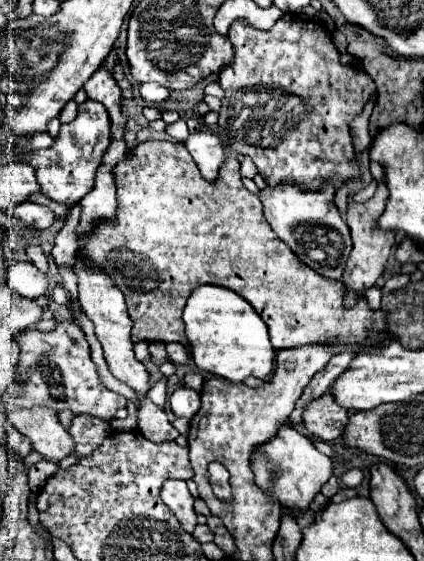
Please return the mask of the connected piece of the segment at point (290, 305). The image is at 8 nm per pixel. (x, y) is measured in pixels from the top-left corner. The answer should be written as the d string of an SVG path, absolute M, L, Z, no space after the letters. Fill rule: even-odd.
M145 141L145 143L139 143L135 153L129 155L123 163L119 163L115 167L115 183L117 183L117 219L115 221L107 221L107 223L101 223L95 233L91 233L87 239L85 239L85 249L87 249L87 255L99 265L103 265L107 269L107 273L111 275L111 279L115 281L115 285L123 291L125 295L125 303L127 303L127 313L133 321L133 329L131 329L131 339L133 343L137 341L147 341L147 343L155 343L155 341L161 341L161 343L183 343L187 347L187 351L191 351L189 343L187 343L187 337L185 337L185 325L183 325L183 319L181 319L181 313L183 313L183 307L185 307L185 301L187 297L191 295L193 289L197 289L199 285L217 285L217 287L225 287L225 289L231 289L235 293L239 293L245 301L251 303L251 307L259 313L259 317L267 323L269 327L269 337L271 337L271 343L275 349L283 349L283 347L303 347L303 345L379 345L383 343L381 341L381 333L389 333L389 325L387 325L387 317L383 313L383 309L379 311L371 311L367 299L363 295L359 295L357 303L351 305L351 307L345 307L343 299L345 299L345 285L343 281L335 281L335 279L327 279L315 271L311 271L311 267L307 267L303 261L299 261L299 257L293 255L293 251L271 231L269 223L265 221L263 217L263 211L261 211L261 201L257 195L249 193L245 189L245 185L241 183L241 173L239 173L239 161L235 157L227 157L223 161L223 167L215 179L215 183L207 183L195 161L191 159L187 147L183 143L173 143L173 141Z

